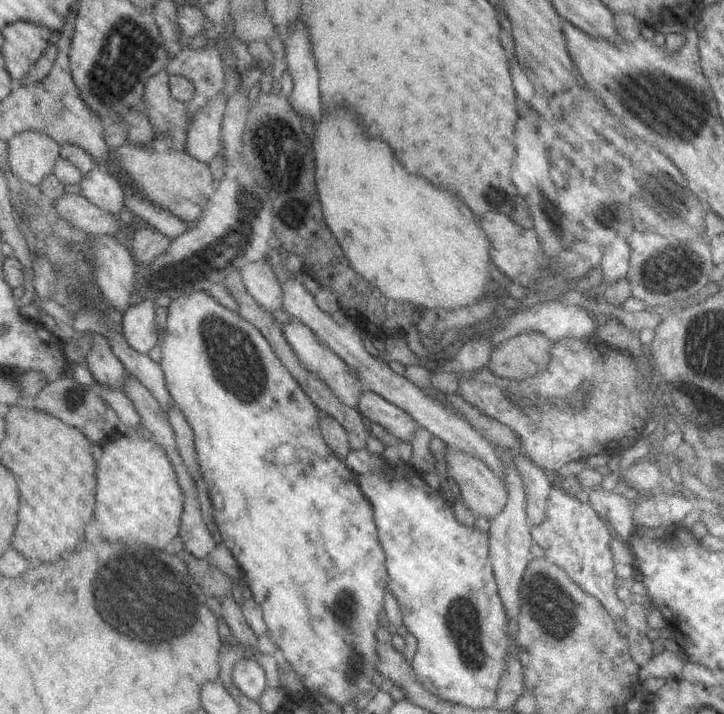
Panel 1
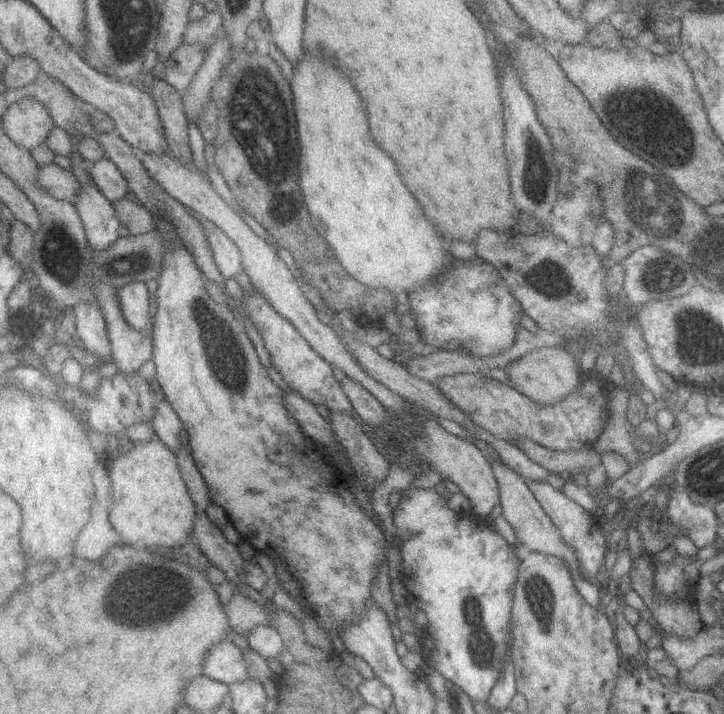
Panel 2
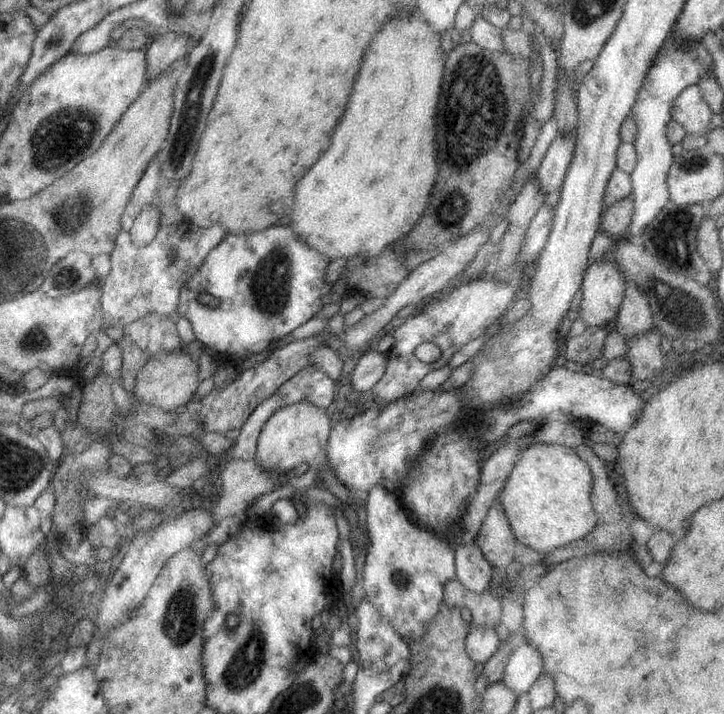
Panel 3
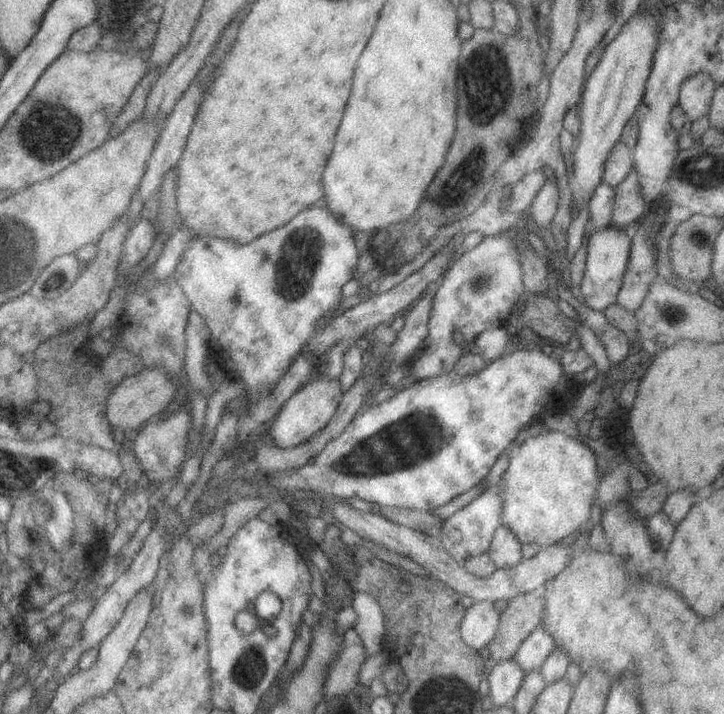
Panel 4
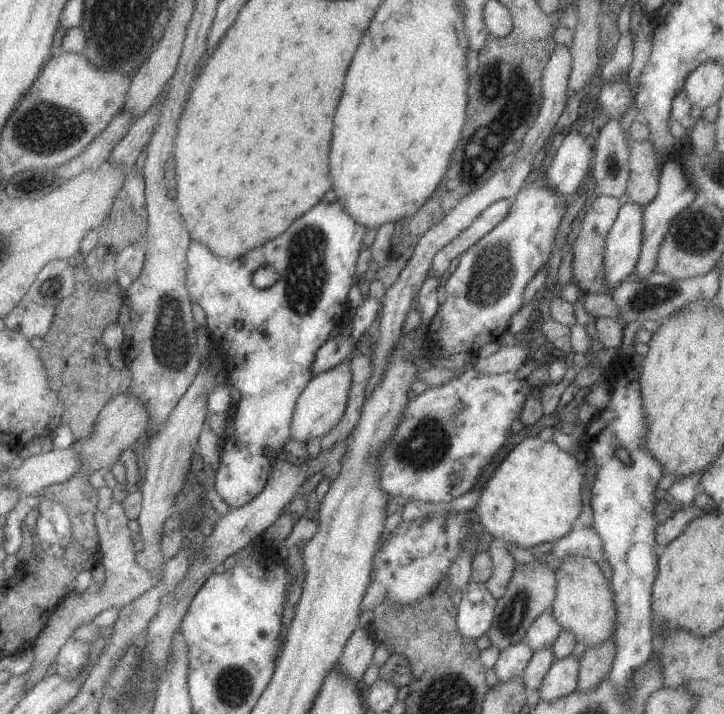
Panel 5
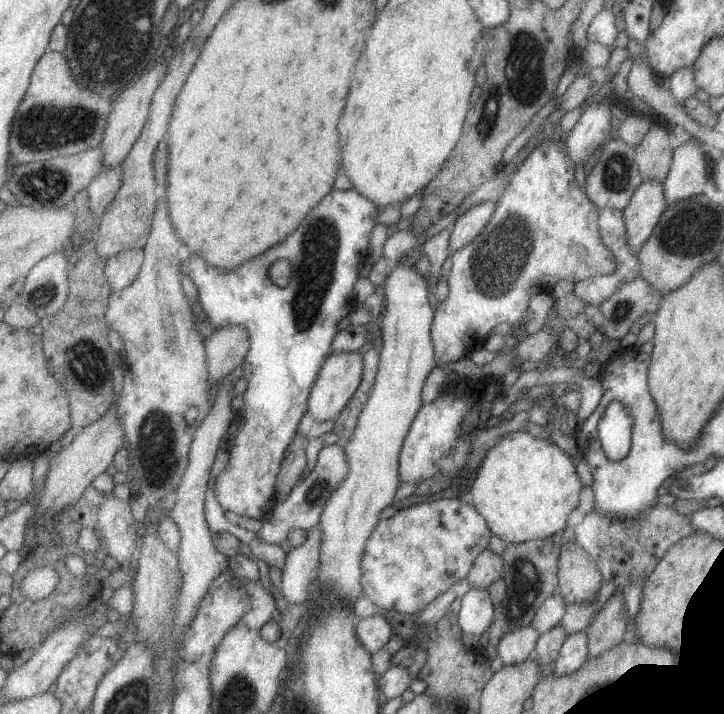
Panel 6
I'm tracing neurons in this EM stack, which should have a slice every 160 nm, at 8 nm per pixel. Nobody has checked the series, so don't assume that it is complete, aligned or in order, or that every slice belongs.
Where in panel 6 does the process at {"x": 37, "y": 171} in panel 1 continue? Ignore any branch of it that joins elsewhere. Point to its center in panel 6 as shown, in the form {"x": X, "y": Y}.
{"x": 718, "y": 68}

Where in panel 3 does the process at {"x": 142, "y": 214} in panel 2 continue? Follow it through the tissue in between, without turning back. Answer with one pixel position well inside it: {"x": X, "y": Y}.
{"x": 616, "y": 222}

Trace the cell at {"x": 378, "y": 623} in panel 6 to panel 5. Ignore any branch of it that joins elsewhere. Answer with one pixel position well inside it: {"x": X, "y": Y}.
{"x": 358, "y": 656}

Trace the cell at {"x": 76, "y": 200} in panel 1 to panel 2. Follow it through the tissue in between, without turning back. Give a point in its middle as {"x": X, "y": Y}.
{"x": 61, "y": 184}

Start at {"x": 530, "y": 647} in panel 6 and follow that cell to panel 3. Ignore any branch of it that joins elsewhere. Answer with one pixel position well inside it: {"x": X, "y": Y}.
{"x": 500, "y": 701}

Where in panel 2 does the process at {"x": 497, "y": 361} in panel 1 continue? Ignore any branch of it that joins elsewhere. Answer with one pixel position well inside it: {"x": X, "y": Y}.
{"x": 548, "y": 376}

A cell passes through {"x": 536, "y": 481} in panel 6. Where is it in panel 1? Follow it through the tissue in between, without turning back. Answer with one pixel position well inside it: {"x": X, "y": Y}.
{"x": 136, "y": 496}

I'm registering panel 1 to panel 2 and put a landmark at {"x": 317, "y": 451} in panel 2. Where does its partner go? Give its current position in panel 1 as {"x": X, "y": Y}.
{"x": 321, "y": 453}

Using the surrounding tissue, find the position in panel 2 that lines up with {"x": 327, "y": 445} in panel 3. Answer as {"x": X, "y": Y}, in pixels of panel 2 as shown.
{"x": 399, "y": 455}

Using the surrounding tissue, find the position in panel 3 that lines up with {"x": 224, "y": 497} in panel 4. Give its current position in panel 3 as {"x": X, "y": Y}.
{"x": 221, "y": 501}

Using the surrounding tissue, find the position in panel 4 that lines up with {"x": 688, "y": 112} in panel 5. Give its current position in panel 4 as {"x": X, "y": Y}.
{"x": 687, "y": 110}

